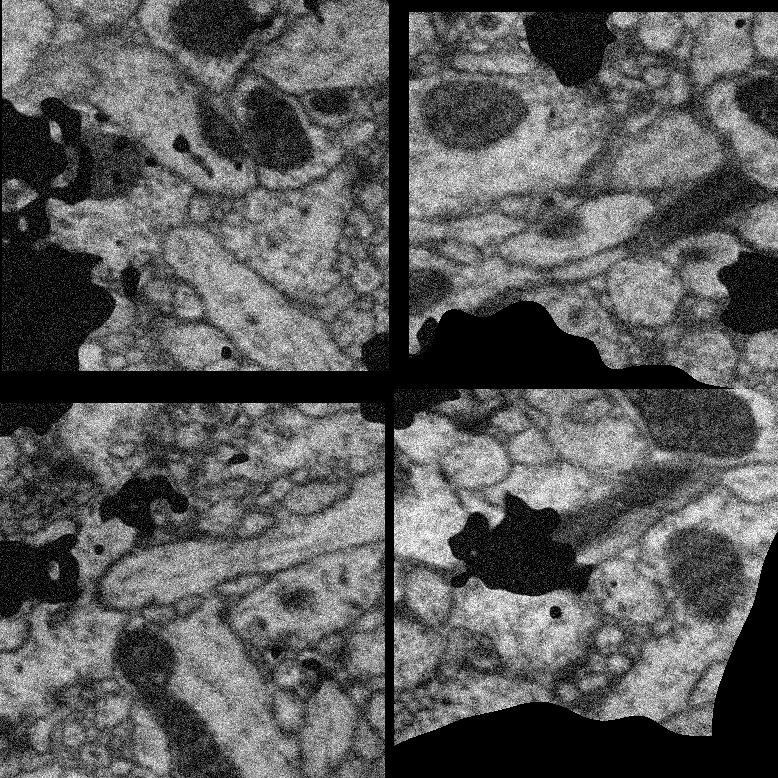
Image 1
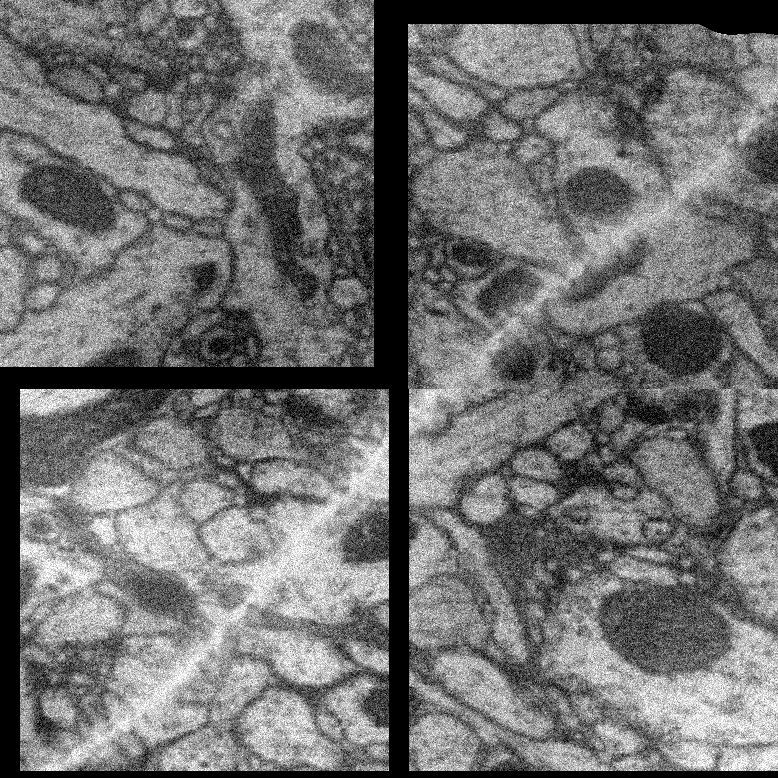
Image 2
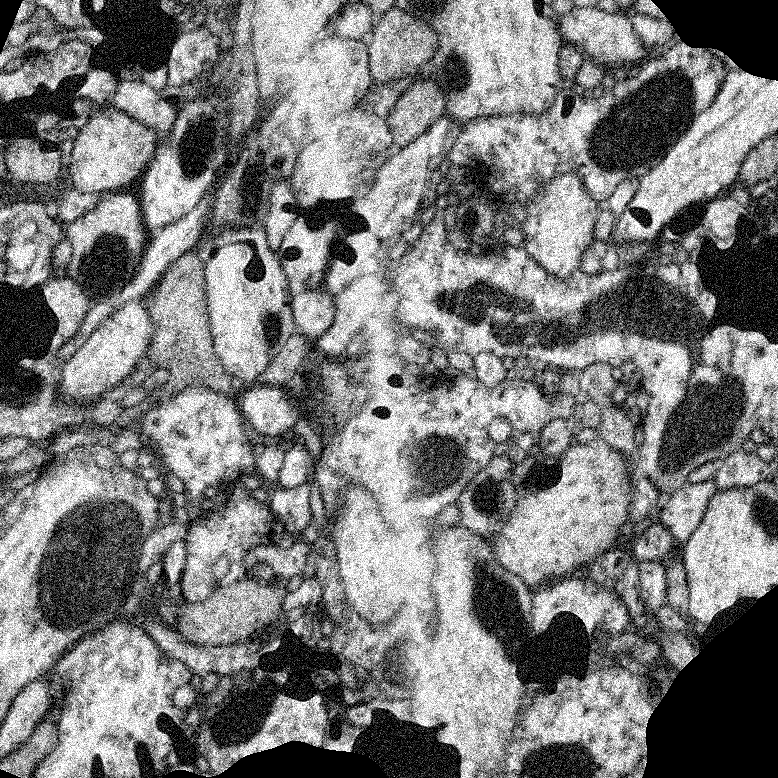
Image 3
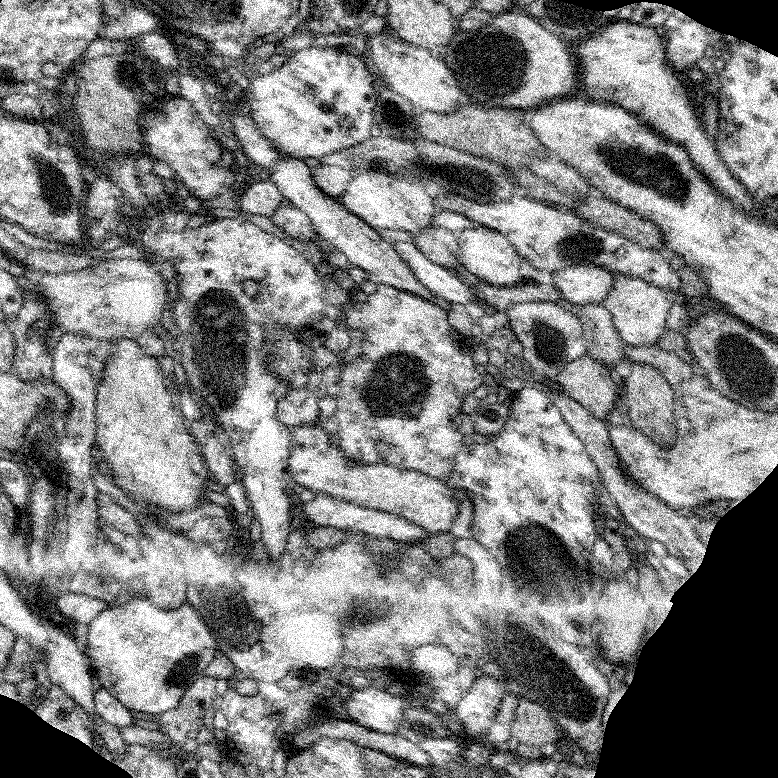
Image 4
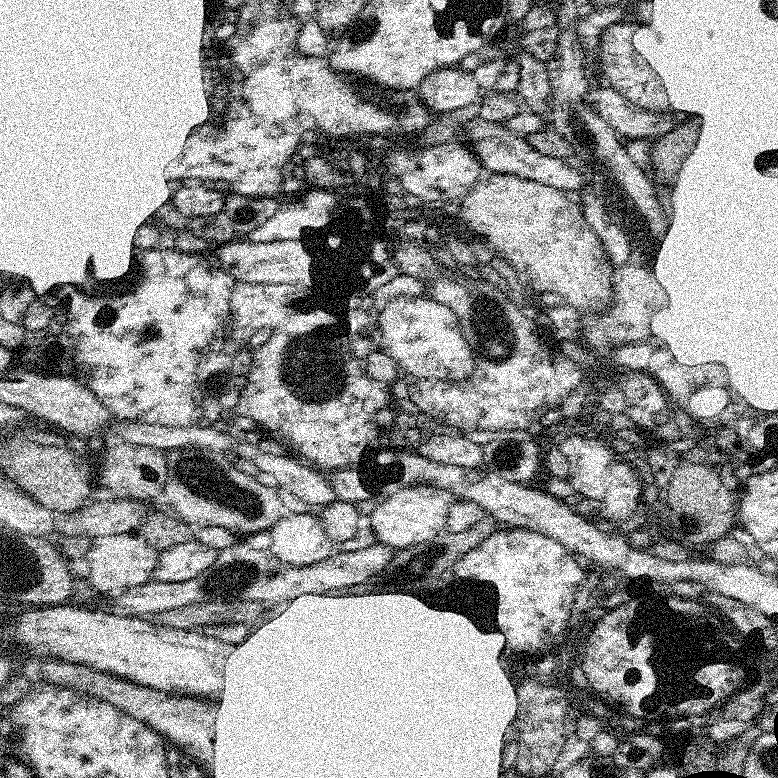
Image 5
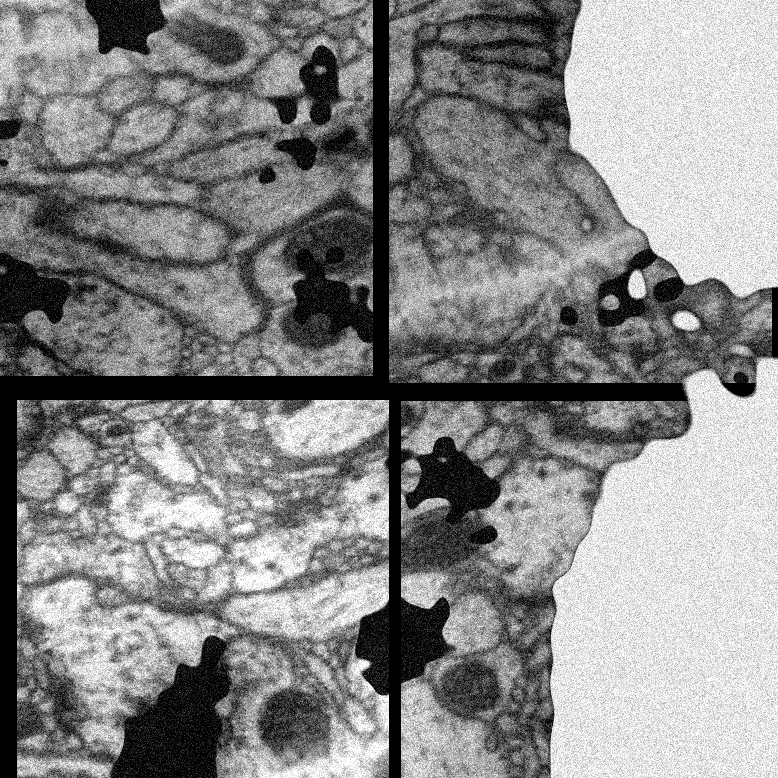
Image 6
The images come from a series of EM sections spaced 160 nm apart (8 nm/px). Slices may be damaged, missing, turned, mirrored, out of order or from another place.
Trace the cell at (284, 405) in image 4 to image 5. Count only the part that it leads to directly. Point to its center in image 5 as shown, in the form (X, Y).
(408, 285)

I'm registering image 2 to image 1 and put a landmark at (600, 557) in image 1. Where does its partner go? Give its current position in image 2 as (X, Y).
(101, 601)

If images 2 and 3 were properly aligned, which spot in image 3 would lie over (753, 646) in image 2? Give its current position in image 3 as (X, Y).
(56, 636)

